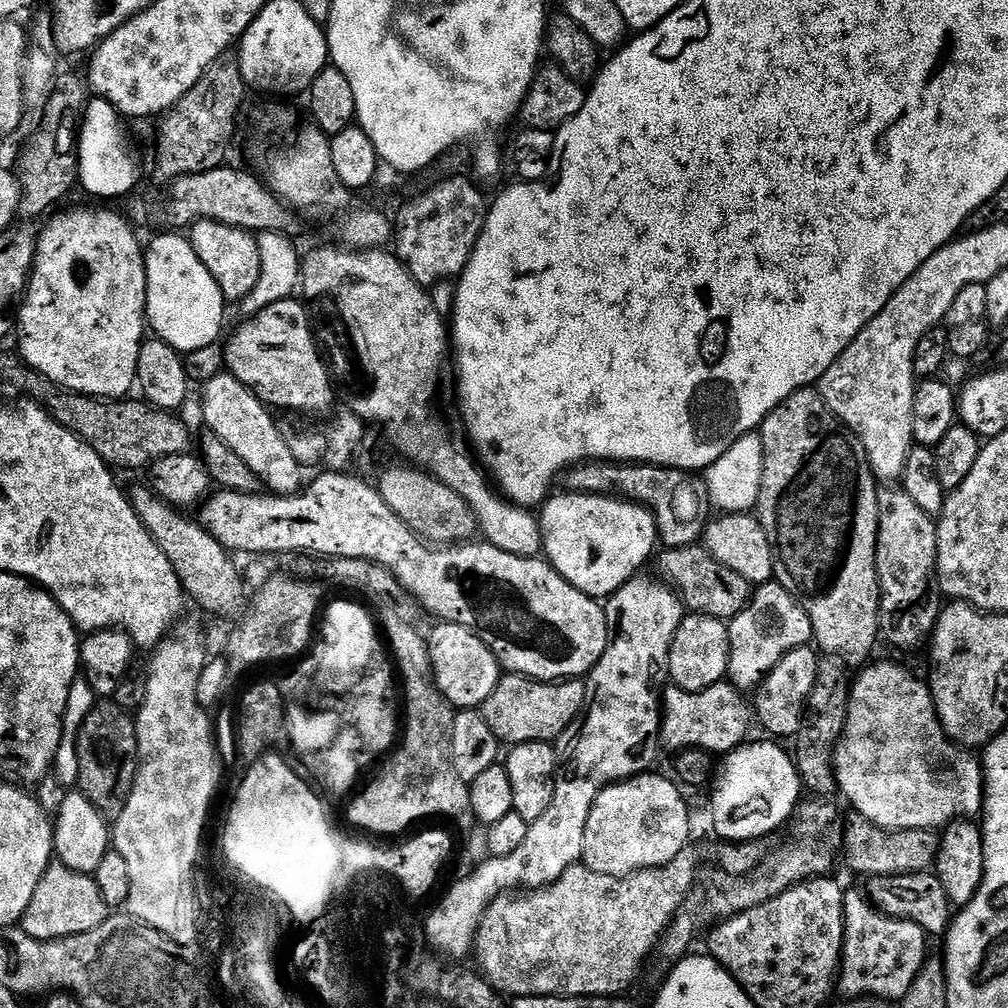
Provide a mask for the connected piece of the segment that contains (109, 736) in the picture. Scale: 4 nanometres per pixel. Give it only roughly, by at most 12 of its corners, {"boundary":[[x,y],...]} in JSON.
{"boundary":[[104,698],[76,736],[78,790],[124,809],[140,754],[133,713]]}

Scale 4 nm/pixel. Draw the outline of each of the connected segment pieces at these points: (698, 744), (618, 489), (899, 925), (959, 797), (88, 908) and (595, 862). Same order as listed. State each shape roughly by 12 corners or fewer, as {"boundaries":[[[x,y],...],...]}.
{"boundaries":[[[728,682],[701,692],[663,689],[662,715],[676,744],[709,754],[749,739],[753,709]],[[583,460],[569,492],[648,508],[667,547],[697,543],[706,488],[683,468]],[[851,913],[839,995],[903,1000],[924,965],[922,926]],[[872,662],[851,685],[836,786],[892,832],[984,807],[981,761],[929,685]],[[53,862],[22,932],[61,940],[94,930],[110,909],[95,875]],[[630,776],[588,811],[580,860],[598,874],[666,866],[692,820],[671,779]]]}

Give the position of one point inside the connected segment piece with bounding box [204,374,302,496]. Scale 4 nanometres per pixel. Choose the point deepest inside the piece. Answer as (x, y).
(233, 413)

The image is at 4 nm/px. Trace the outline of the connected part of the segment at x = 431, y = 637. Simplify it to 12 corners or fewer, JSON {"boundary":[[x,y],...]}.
{"boundary":[[466,626],[427,633],[432,678],[456,710],[479,709],[502,675]]}

